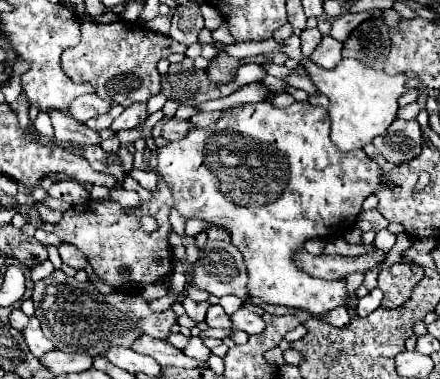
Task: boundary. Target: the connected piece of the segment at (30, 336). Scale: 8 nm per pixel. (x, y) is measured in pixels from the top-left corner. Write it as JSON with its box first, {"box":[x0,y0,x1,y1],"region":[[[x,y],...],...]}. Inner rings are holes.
{"box":[22,317,54,357],"region":[[[30,317],[30,325],[22,331],[22,335],[24,335],[30,351],[32,351],[36,357],[42,357],[44,353],[54,351],[52,341],[48,341],[48,339],[44,337],[44,333],[42,333],[42,329],[40,329],[40,321],[38,321],[36,317]]]}

